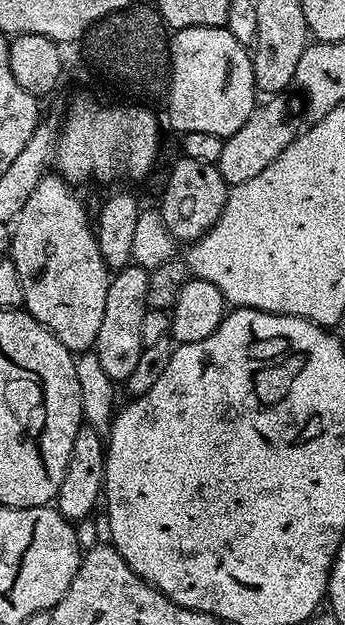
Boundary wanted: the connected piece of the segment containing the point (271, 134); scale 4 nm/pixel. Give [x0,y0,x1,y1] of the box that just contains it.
[217,94,297,186]

